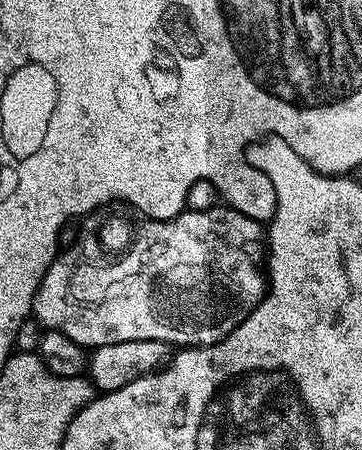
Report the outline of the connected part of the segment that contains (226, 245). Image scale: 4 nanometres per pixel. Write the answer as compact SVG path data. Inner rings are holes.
M215 204L205 208L187 208L169 222L160 222L160 228L164 232L164 274L158 278L162 282L156 282L156 288L142 290L138 296L126 294L110 298L113 286L102 290L102 286L94 282L94 286L82 289L82 306L86 306L82 322L62 322L62 274L67 274L70 266L62 266L62 262L55 258L34 297L33 317L38 317L42 328L64 332L64 336L83 348L97 348L128 340L160 340L169 342L174 348L197 348L211 346L227 338L266 297L268 278L264 273L264 259L268 254L268 238L263 223L225 204ZM98 302L126 302L126 310L118 310L118 318L114 318L118 326L102 326L102 322L98 322L98 310L90 310L90 306L98 306Z

